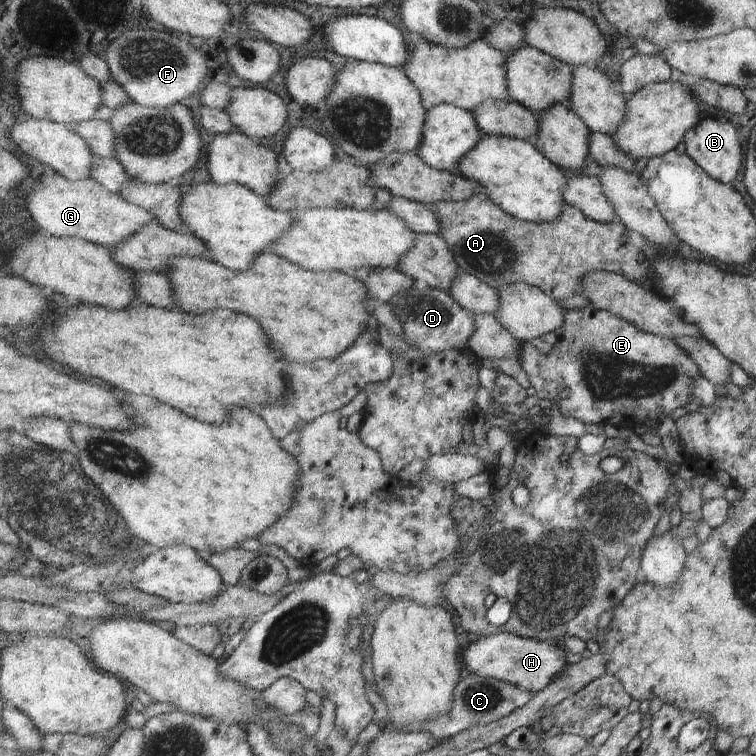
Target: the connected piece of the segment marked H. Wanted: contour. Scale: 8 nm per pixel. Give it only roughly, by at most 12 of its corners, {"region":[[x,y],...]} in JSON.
{"region":[[511,632],[462,650],[471,673],[532,693],[563,674],[561,646]]}

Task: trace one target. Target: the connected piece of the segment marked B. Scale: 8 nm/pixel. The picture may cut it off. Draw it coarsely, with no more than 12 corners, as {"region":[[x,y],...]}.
{"region":[[701,118],[682,138],[684,154],[730,185],[741,167],[736,129]]}

